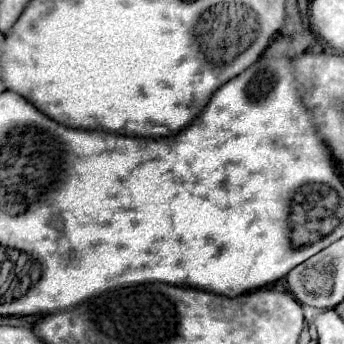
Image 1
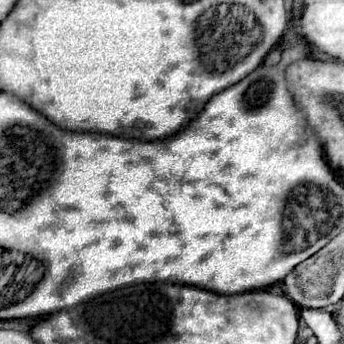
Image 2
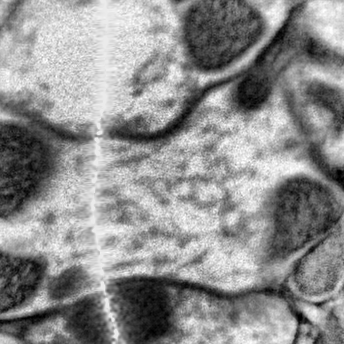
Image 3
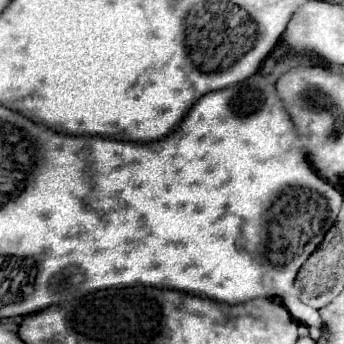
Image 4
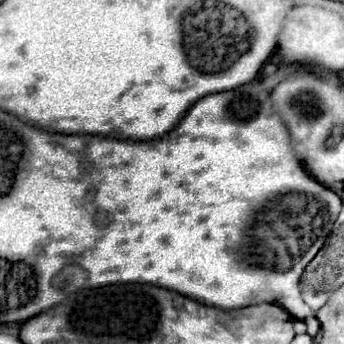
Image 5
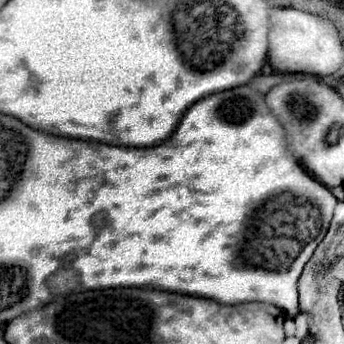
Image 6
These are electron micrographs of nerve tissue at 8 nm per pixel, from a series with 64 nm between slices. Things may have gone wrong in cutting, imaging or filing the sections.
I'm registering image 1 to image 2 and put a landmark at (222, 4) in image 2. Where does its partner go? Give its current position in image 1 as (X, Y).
(217, 3)

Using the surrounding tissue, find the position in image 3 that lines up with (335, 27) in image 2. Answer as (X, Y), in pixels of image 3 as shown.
(338, 17)

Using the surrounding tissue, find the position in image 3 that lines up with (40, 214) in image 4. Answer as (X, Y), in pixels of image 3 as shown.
(40, 218)

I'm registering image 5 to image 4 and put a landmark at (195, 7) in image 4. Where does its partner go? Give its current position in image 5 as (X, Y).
(195, 8)

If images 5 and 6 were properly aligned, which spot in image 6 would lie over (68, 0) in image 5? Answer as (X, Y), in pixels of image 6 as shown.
(67, 7)

